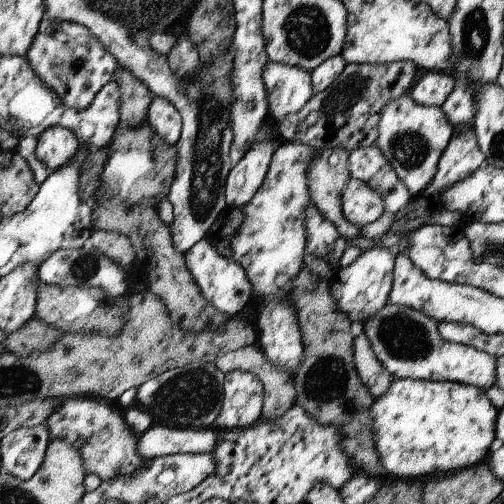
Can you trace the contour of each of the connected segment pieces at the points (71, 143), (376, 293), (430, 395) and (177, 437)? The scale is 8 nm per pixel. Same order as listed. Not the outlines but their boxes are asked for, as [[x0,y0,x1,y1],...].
[[35,125,80,171],[331,246,397,323],[370,378,498,479],[137,426,221,460]]

